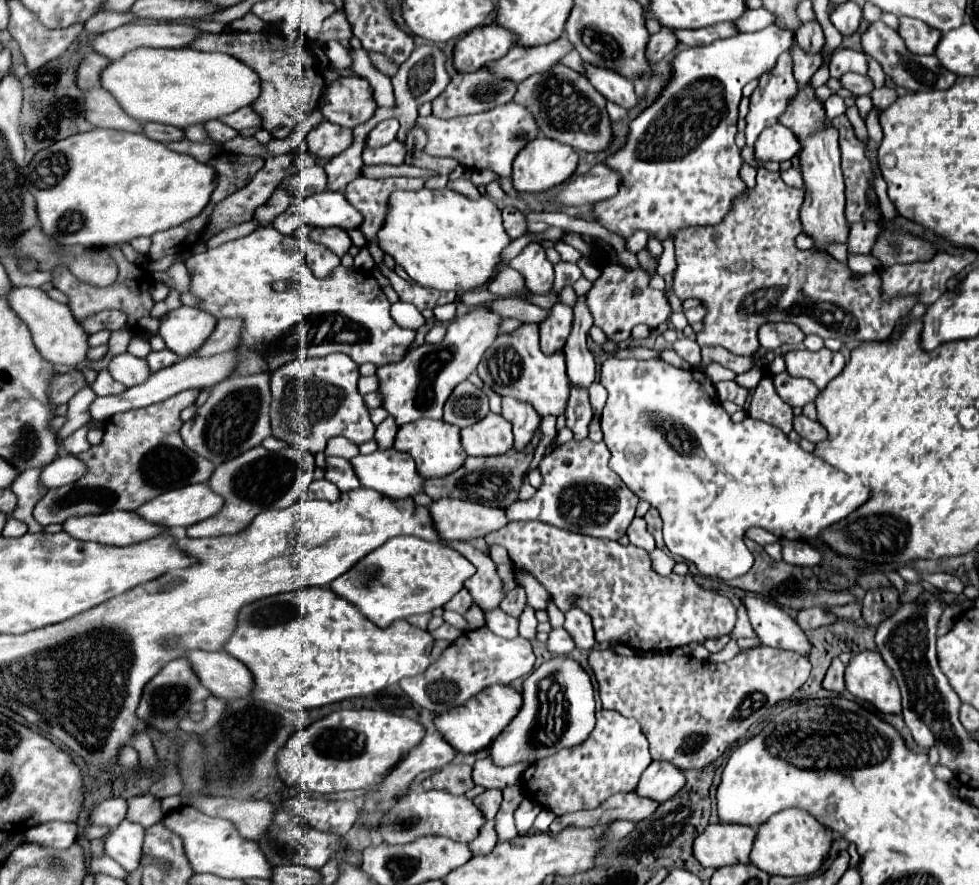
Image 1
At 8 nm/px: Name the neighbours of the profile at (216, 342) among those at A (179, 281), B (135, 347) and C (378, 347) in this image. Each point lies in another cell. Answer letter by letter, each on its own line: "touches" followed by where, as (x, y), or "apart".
A: apart
B: apart
C: touches (239, 327)

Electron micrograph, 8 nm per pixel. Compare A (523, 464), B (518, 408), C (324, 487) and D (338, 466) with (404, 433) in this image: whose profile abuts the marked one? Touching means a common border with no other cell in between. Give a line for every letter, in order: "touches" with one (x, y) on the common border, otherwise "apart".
A: touches (448, 474)
B: apart
C: apart
D: apart

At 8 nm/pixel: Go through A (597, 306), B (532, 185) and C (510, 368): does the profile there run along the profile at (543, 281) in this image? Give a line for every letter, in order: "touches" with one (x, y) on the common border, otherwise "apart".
A: apart
B: apart
C: apart

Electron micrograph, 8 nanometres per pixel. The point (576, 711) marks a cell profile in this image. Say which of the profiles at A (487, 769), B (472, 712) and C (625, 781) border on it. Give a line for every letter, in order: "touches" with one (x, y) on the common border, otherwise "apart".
A: touches (504, 766)
B: touches (510, 721)
C: touches (568, 747)

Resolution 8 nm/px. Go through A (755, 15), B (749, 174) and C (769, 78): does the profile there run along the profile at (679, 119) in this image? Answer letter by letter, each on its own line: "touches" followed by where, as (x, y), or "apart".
A: touches (755, 30)
B: touches (742, 178)
C: touches (774, 63)

